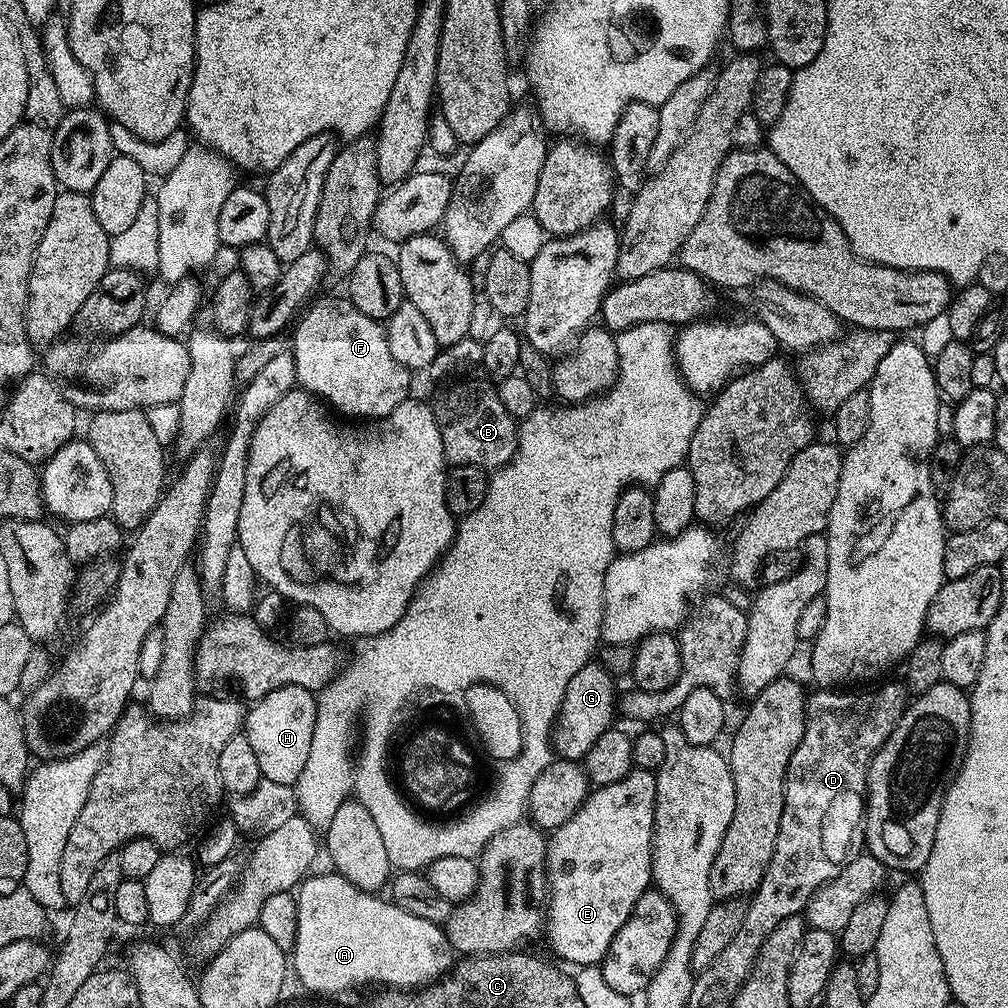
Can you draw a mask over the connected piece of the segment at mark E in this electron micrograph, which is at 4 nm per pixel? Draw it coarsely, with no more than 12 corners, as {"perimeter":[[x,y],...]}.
{"perimeter":[[656,774],[547,837],[548,944],[596,966],[652,884]]}

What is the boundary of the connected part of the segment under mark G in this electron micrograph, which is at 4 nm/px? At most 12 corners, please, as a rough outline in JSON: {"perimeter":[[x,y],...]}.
{"perimeter":[[599,662],[570,678],[552,725],[561,760],[584,755],[618,716]]}

